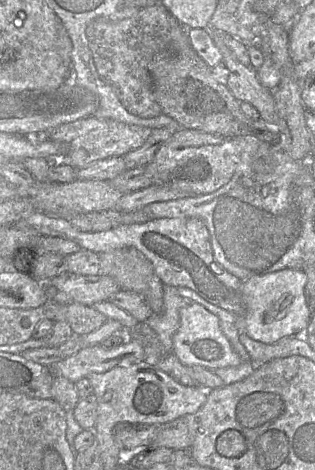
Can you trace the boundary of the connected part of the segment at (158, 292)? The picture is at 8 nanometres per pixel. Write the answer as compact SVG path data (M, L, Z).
M124 247L98 255L99 274L113 278L121 290L143 296L154 314L164 311L163 283L141 252L134 247Z

